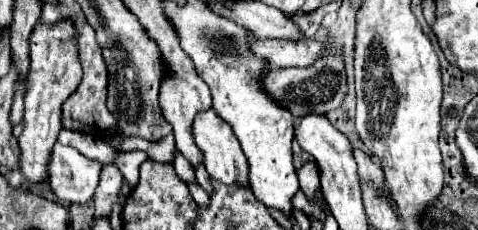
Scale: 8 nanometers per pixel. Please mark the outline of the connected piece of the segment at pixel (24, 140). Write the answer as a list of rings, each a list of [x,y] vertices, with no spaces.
[[[57,22],[55,26],[35,26],[31,38],[31,70],[27,76],[25,94],[25,130],[19,136],[21,172],[27,182],[47,180],[47,158],[57,140],[61,126],[61,104],[73,94],[81,82],[81,66],[75,58],[75,42],[71,42],[71,22]]]

